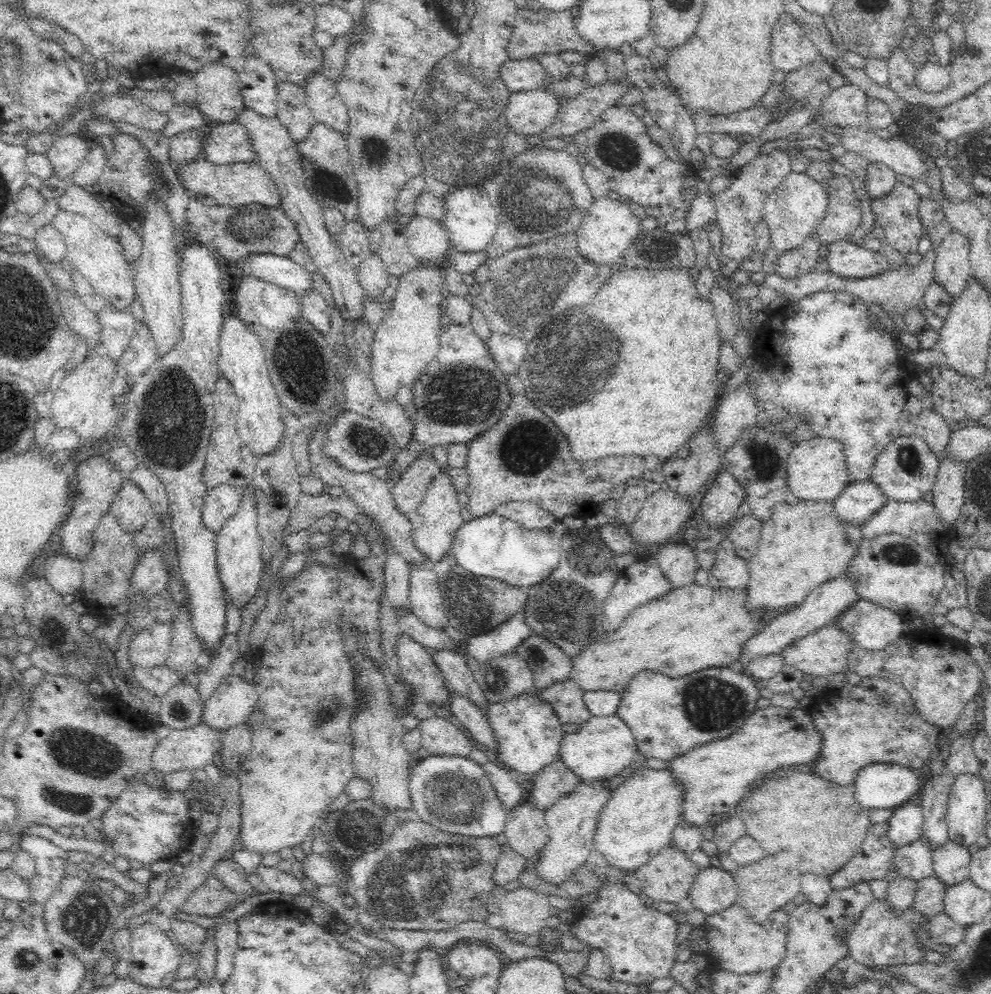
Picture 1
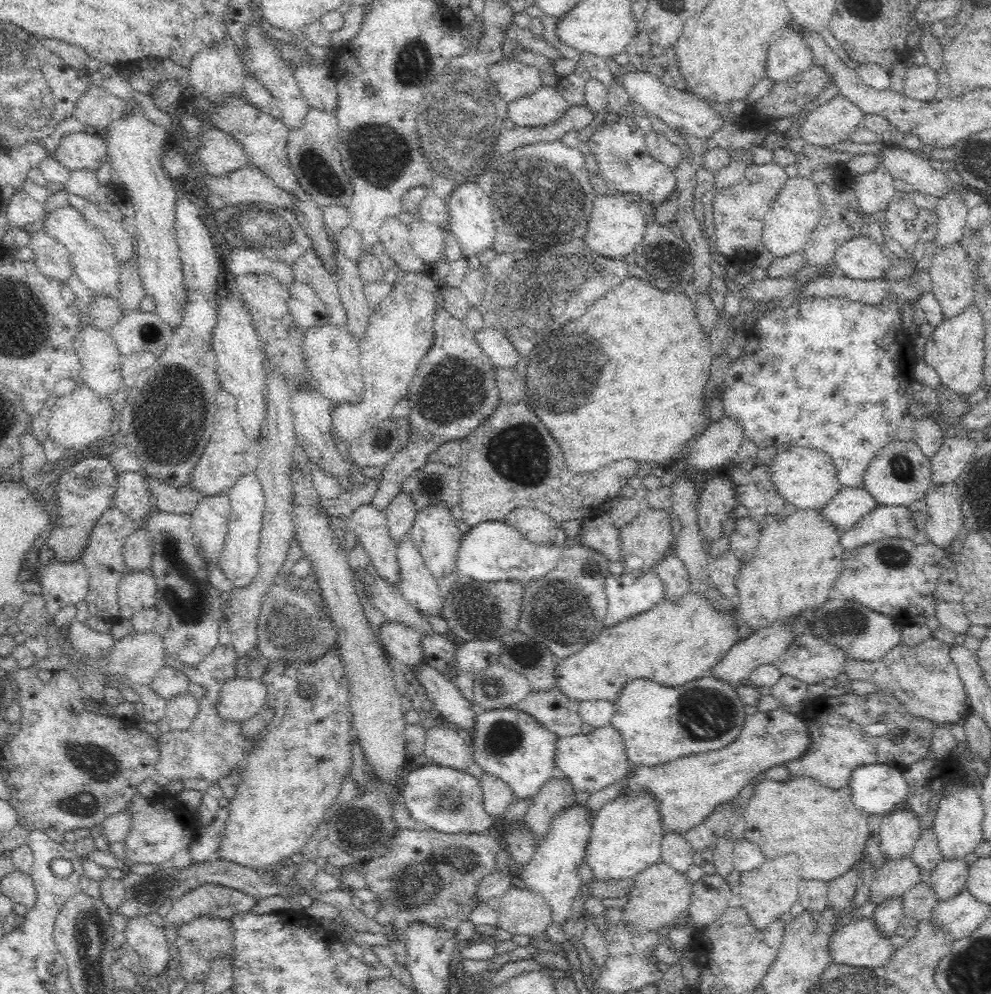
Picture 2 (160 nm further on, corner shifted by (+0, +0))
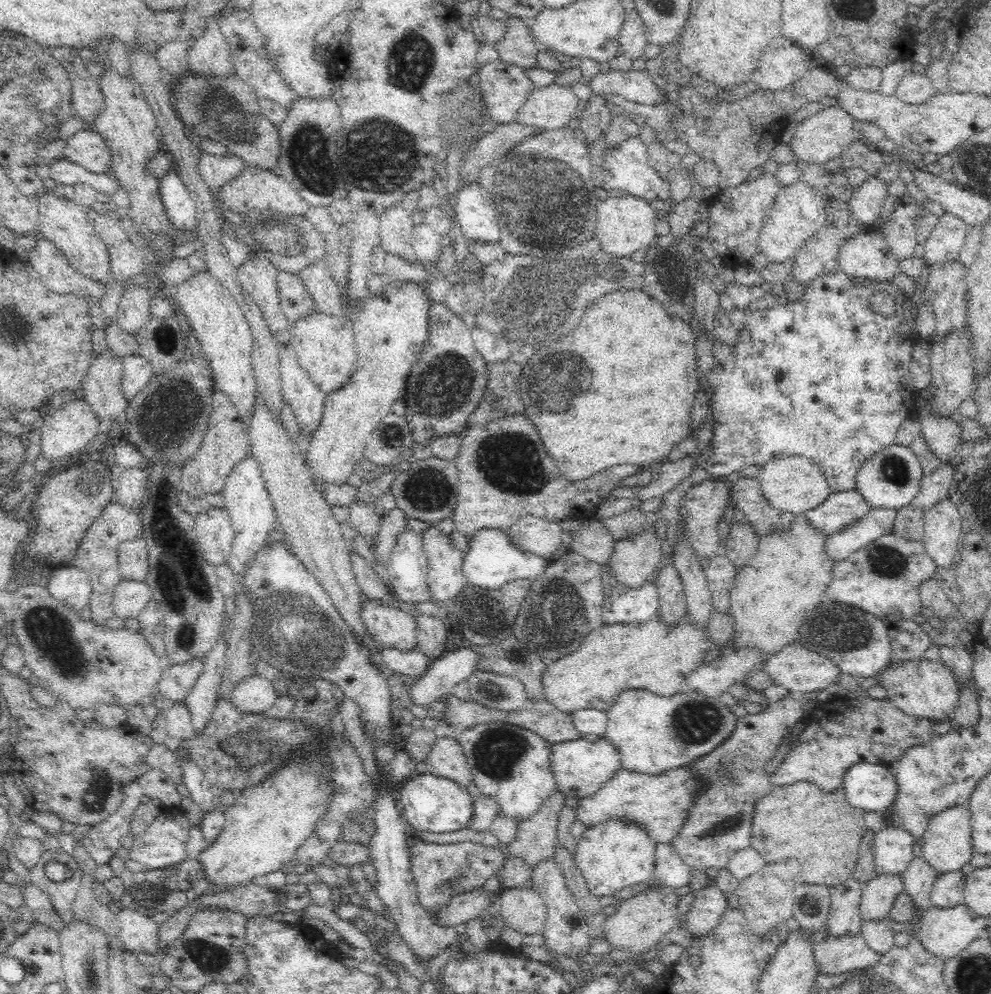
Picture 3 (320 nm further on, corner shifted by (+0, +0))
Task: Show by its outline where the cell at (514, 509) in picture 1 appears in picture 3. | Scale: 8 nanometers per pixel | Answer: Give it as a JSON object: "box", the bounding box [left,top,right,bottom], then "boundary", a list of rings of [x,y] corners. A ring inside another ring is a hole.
{"box":[510,516,567,560],"boundary":[[[524,516],[516,526],[510,528],[510,536],[522,550],[528,550],[526,553],[552,560],[566,548],[567,535],[558,523],[559,521]]]}

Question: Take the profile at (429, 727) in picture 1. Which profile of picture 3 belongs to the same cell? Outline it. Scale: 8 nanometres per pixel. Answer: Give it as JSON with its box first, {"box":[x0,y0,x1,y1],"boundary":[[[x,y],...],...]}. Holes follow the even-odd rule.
{"box":[424,737,471,787],"boundary":[[[438,737],[435,743],[424,760],[428,772],[467,787],[471,782],[470,769],[459,742],[455,738]]]}

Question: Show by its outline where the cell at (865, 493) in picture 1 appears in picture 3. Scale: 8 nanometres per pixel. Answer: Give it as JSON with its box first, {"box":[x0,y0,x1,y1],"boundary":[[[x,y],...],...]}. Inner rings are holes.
{"box":[804,491,871,536],"boundary":[[[844,491],[831,492],[822,504],[804,515],[817,532],[828,536],[845,530],[870,510],[871,507],[857,491]]]}

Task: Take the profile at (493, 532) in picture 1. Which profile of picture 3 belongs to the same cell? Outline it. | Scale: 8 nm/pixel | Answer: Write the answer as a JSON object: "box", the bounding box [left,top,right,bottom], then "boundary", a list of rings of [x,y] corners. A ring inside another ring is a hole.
{"box":[462,528,550,590],"boundary":[[[486,528],[476,532],[476,536],[469,540],[469,547],[463,558],[462,570],[470,585],[482,589],[494,590],[516,579],[532,581],[546,570],[550,561],[531,553],[524,554],[520,548],[512,544],[508,534],[496,528]]]}

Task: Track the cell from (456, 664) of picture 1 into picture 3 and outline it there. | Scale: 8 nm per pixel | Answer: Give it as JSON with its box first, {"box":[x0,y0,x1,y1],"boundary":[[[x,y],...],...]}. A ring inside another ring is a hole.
{"box":[415,613,449,660],"boundary":[[[426,613],[416,614],[415,622],[418,627],[417,647],[431,660],[437,659],[445,652],[449,624]]]}

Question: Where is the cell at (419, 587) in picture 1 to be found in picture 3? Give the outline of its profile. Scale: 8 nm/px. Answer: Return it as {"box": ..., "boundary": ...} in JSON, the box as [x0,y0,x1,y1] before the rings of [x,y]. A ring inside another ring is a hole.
{"box":[386,528,430,604],"boundary":[[[409,528],[400,532],[386,564],[395,596],[409,604],[430,601],[426,584],[428,567],[421,536]]]}

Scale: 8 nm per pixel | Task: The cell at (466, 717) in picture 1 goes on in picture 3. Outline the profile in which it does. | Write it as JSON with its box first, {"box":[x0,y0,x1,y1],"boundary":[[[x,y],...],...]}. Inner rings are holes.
{"box":[379,646,431,680],"boundary":[[[381,646],[379,652],[387,673],[398,673],[402,677],[411,677],[413,680],[420,678],[428,670],[431,662],[429,656],[426,656],[417,646],[410,650]]]}

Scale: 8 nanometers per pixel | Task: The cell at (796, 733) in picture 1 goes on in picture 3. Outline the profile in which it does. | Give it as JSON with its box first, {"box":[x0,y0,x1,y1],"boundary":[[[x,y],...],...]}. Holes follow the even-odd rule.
{"box":[576,767,702,843],"boundary":[[[688,767],[673,768],[659,775],[645,775],[626,769],[617,770],[610,778],[602,784],[598,792],[592,796],[584,796],[578,799],[576,807],[576,819],[583,826],[588,827],[600,824],[608,819],[620,819],[626,823],[640,825],[652,843],[670,843],[684,826],[688,810],[694,802],[694,794],[700,792],[702,781],[692,775]]]}

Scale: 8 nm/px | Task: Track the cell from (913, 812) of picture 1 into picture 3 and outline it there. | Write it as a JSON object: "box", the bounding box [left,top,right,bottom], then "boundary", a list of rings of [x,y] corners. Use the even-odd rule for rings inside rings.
{"box":[872,822,914,877],"boundary":[[[888,822],[875,832],[872,854],[875,877],[878,875],[900,875],[913,859],[914,837],[898,825]]]}

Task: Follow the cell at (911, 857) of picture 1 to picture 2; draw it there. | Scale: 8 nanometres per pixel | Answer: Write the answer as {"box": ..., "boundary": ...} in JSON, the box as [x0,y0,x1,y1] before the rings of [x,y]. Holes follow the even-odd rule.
{"box":[868,857,920,906],"boundary":[[[910,857],[890,859],[876,870],[874,880],[869,883],[868,902],[876,906],[890,899],[902,897],[913,886],[920,883],[920,869]]]}

